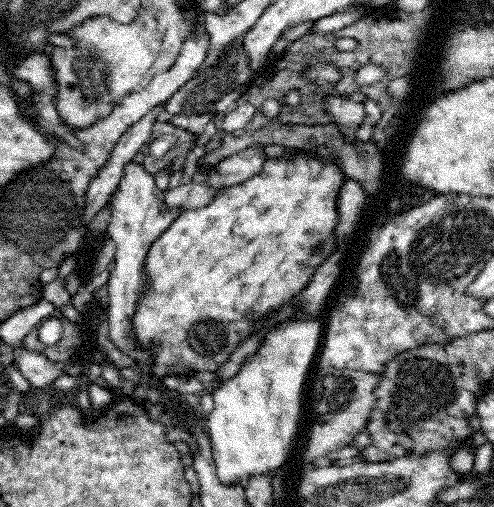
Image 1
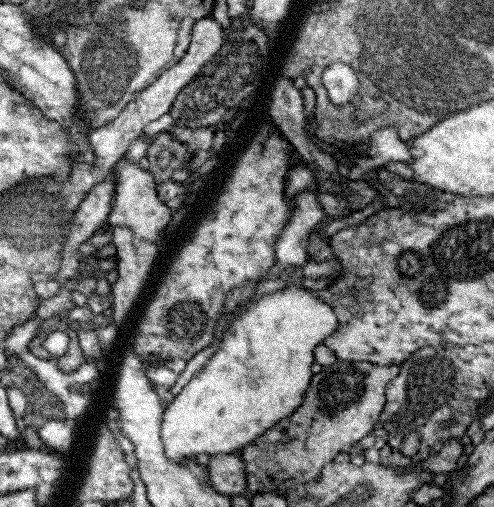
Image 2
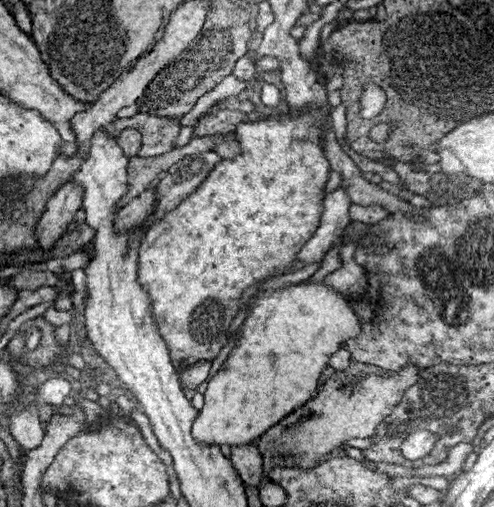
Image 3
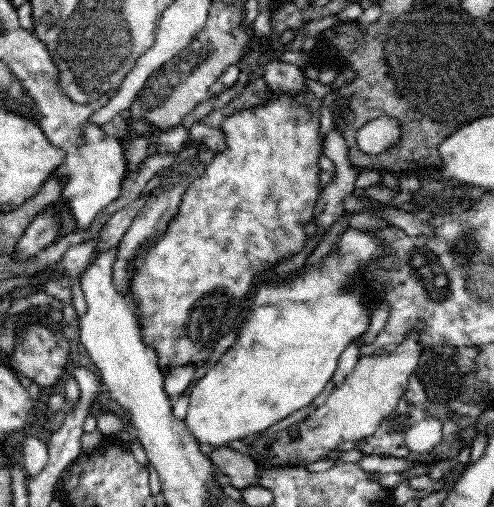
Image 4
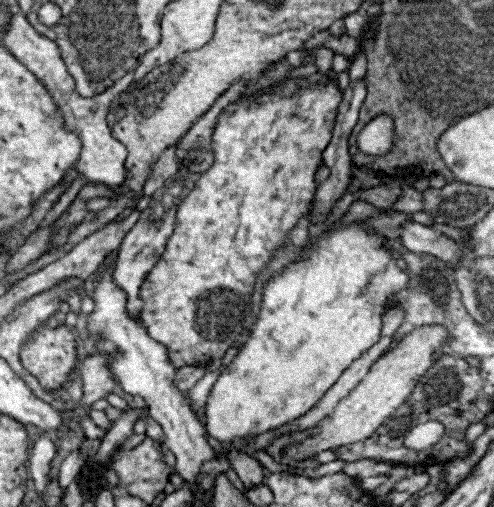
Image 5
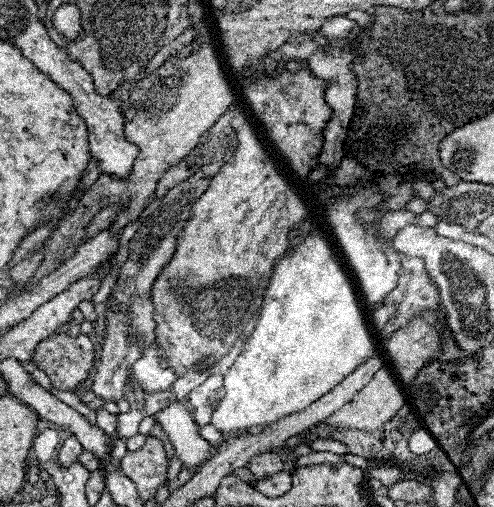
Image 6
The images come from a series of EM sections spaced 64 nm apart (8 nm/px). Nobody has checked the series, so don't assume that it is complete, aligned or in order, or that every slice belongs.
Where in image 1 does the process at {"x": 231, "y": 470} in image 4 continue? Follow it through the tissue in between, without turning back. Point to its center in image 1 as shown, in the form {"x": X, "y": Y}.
{"x": 260, "y": 495}

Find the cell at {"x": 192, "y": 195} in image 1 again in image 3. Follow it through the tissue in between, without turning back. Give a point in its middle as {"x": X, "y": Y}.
{"x": 137, "y": 211}

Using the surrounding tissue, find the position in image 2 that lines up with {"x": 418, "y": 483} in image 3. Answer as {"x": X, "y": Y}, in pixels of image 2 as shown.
{"x": 411, "y": 482}

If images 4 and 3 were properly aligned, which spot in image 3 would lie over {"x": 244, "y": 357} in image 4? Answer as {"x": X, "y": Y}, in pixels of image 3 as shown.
{"x": 245, "y": 352}

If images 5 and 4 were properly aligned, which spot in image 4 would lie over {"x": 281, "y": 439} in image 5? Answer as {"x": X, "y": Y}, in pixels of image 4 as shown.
{"x": 279, "y": 433}

